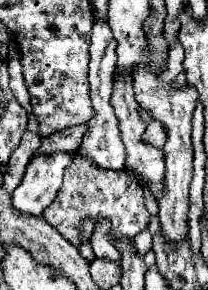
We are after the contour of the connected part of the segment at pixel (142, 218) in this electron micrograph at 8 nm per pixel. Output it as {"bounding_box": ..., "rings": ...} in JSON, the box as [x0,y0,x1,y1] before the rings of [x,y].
{"bounding_box":[48,154,150,246],"rings":[[[74,154],[72,164],[68,166],[64,174],[64,184],[62,184],[62,206],[52,206],[50,210],[50,220],[48,224],[54,226],[66,240],[70,240],[74,246],[80,244],[80,222],[84,218],[94,218],[100,222],[102,218],[112,220],[112,232],[110,240],[114,242],[116,236],[126,236],[134,238],[138,232],[142,232],[148,222],[150,214],[144,208],[144,192],[136,176],[128,174],[126,170],[122,172],[102,172],[102,170],[92,170],[88,158],[80,158],[80,154]]]}

